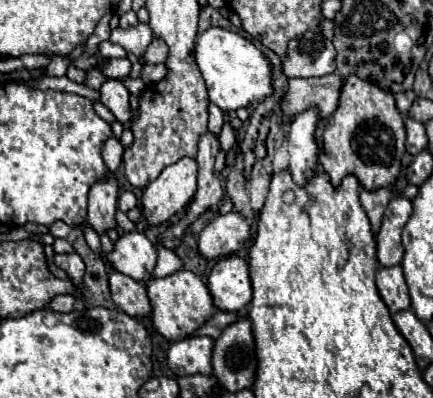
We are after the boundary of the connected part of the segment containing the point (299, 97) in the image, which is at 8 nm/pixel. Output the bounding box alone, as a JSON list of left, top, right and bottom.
[280,73,342,125]

